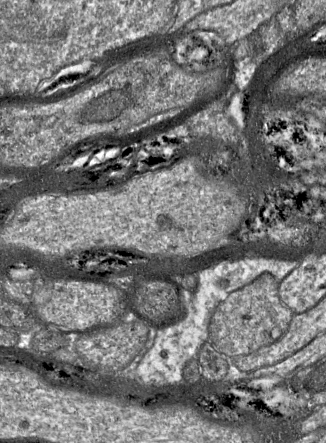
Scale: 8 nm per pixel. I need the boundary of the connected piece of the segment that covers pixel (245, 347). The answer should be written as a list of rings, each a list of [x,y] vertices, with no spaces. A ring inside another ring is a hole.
[[[263,273],[250,284],[230,293],[214,310],[209,323],[209,341],[225,357],[234,358],[272,344],[287,331],[294,313],[279,297],[279,283]]]

